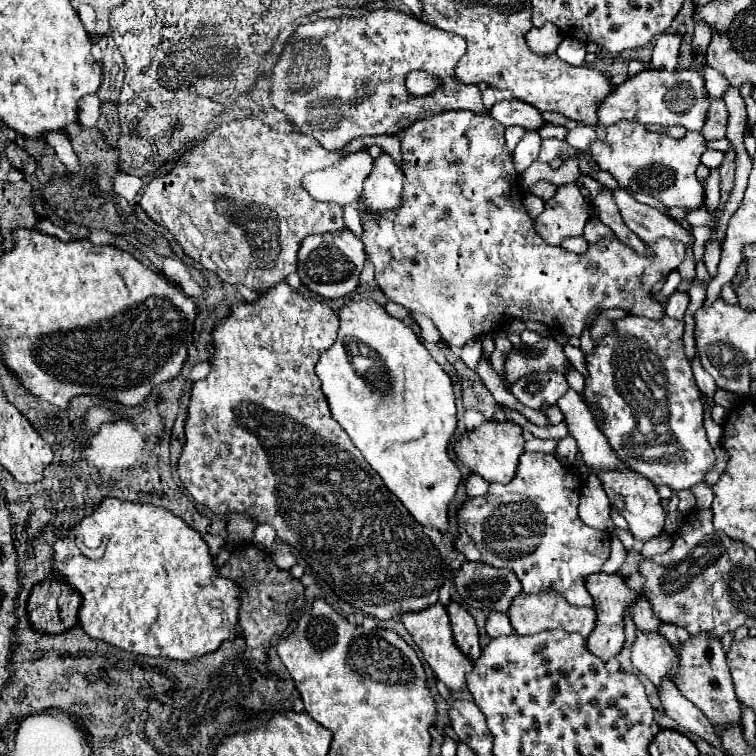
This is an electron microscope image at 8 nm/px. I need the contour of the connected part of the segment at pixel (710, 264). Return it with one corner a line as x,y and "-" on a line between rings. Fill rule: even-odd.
707,246
705,250
705,268
709,272
709,276
715,276
717,274
717,262
719,262
719,256
721,256
721,250
717,246

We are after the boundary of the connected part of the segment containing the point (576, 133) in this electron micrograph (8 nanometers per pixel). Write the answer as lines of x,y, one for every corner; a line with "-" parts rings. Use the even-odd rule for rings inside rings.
577,126
567,134
567,144
573,148
577,148
577,144
591,144
595,140
597,140
595,128
587,128
587,126

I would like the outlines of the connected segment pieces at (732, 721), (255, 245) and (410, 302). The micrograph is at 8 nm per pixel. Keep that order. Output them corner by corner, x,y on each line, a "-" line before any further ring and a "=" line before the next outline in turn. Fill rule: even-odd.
691,636
687,646
683,646
683,650
679,650
679,660
681,660
681,668
679,668
679,674
675,680
679,692
685,698
689,698
699,710
703,710
703,714
715,726
733,728
737,722
741,722
741,704
733,692
733,682
731,682
731,674
727,670
721,640
=
235,120
221,124
209,138
187,152
169,174
153,178
139,204
157,224
171,230
185,254
195,262
217,272
221,280
233,286
243,284
251,290
265,292
297,272
297,252
307,236
347,230
343,206
311,198
301,184
305,174
323,170
343,158
343,152
327,152
309,134
279,132
259,120
=
471,110
433,114
405,128
401,136
405,172
403,206
389,210
383,218
371,218
359,206
365,228
361,240
369,260
375,264
375,280
383,294
409,312
431,318
443,342
459,348
481,334
500,330
508,319
537,320
559,328
567,336
581,338
591,312
623,308
629,314
651,320
663,318
663,304
651,298
651,288
685,260
683,246
671,240
655,242
651,244
655,258
633,254
617,238
601,238
597,244
589,244
583,256
571,254
561,246
547,246
535,234
533,220
523,204
519,174
505,146
503,130
505,126
495,122
491,114
475,114

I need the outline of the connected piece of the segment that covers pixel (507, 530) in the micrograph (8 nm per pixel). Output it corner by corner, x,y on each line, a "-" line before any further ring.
525,452
519,460
519,470
509,484
491,484
487,494
471,498
459,508
459,538
455,546
467,560
483,562
495,568
511,568
523,582
527,594
539,594
543,590
555,590
573,606
593,606
593,598
585,588
585,578
599,572
609,558
611,538
606,532
599,532
583,524
577,514
581,476
573,468
565,468
553,454

